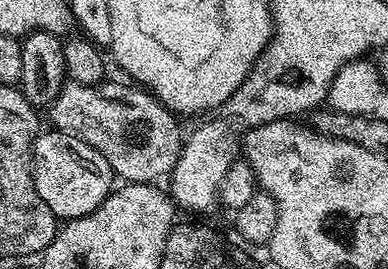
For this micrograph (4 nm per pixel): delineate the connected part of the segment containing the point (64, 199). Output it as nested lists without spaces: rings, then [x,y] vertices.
[[[39,132],[34,141],[34,186],[59,219],[83,217],[102,205],[116,185],[108,159],[72,133]]]

